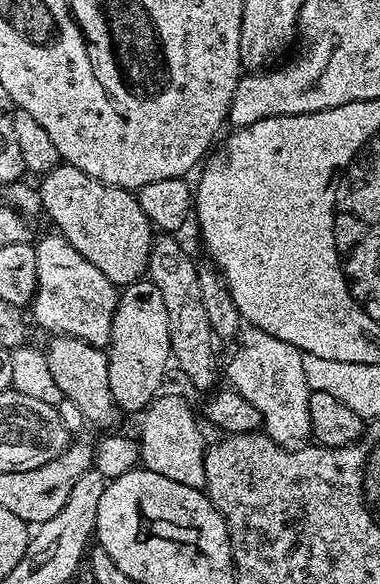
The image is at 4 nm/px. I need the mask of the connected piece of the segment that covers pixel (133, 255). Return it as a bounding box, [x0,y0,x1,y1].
[39,162,155,286]

